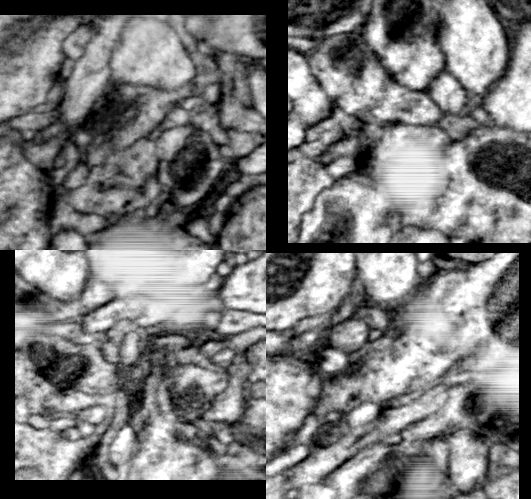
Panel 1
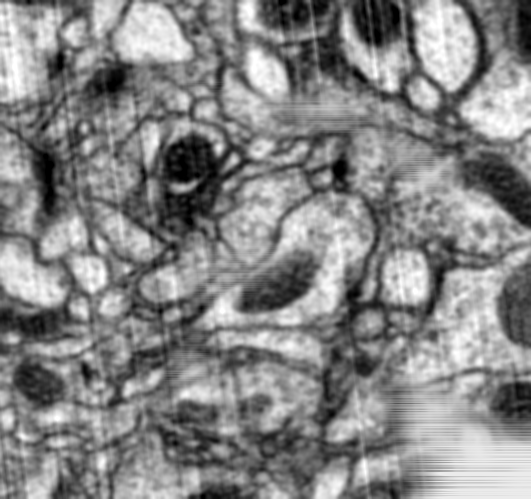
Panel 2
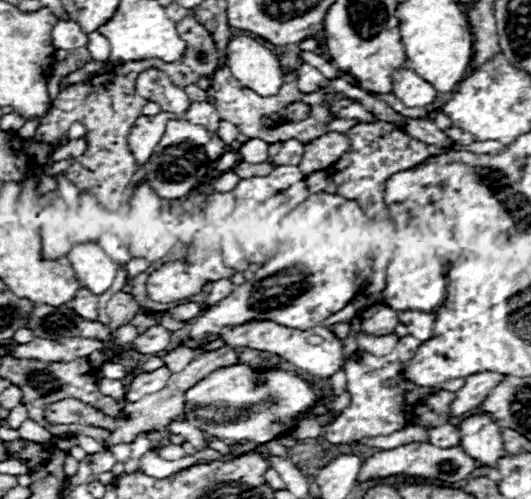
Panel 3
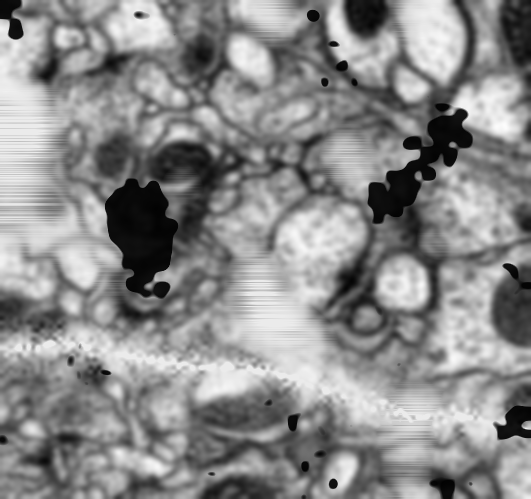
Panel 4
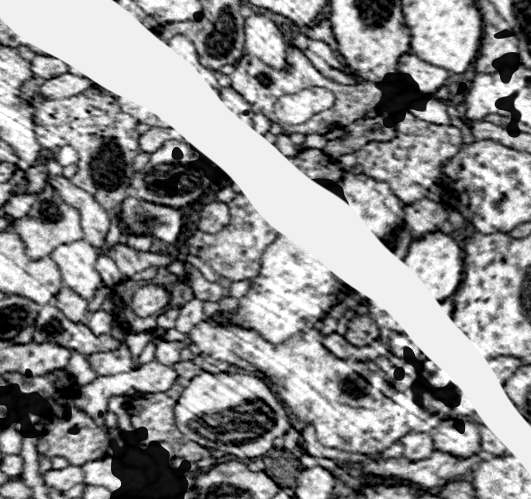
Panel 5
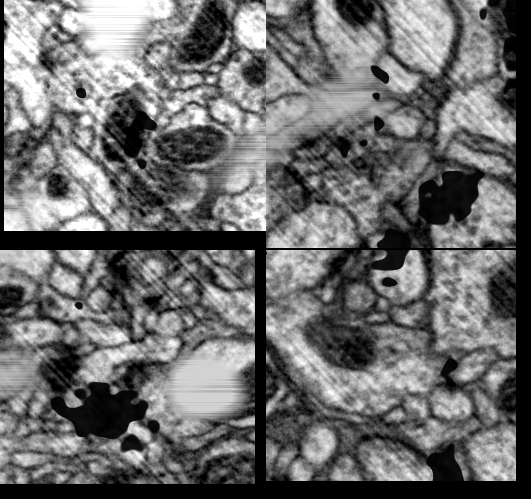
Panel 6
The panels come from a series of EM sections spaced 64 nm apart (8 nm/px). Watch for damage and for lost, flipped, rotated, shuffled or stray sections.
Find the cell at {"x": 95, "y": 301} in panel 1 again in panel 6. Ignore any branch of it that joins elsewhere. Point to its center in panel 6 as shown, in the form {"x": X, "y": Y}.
{"x": 67, "y": 282}

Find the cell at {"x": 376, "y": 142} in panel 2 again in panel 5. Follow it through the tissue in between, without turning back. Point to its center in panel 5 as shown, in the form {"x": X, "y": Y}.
{"x": 410, "y": 165}

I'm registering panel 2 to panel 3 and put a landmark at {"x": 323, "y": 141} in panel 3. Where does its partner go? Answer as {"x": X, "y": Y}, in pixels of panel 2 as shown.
{"x": 330, "y": 141}

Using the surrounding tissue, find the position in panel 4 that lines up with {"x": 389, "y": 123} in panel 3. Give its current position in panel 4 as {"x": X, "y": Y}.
{"x": 389, "y": 122}

